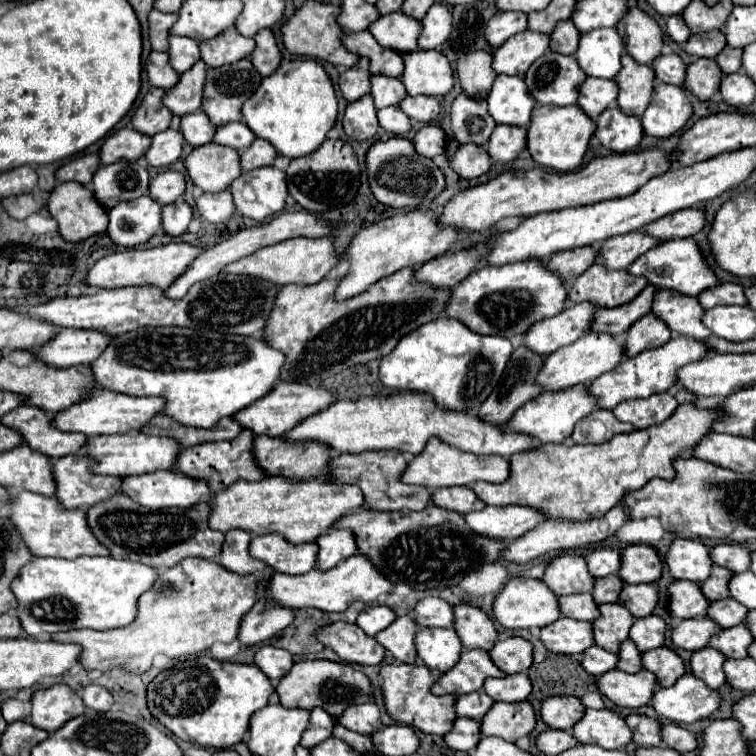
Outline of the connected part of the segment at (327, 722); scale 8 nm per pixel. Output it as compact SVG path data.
M315 707L309 715L309 725L301 737L301 745L311 749L315 745L319 745L321 741L325 741L327 737L331 737L331 729L333 729L333 717L327 715L323 709Z

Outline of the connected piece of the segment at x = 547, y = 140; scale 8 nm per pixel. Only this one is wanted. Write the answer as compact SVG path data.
M537 105L531 113L531 123L527 127L527 149L531 157L543 167L549 167L553 171L573 171L581 165L593 131L595 123L577 105L571 107Z

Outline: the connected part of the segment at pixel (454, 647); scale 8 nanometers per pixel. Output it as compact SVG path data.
M453 627L449 629L419 629L415 635L415 647L421 661L431 669L445 673L461 655L461 641Z

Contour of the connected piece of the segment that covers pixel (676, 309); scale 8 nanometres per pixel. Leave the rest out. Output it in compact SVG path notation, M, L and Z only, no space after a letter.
M661 289L653 299L653 313L661 317L667 327L677 335L689 335L695 339L709 339L711 331L703 325L705 309L697 297L679 295L679 291Z

